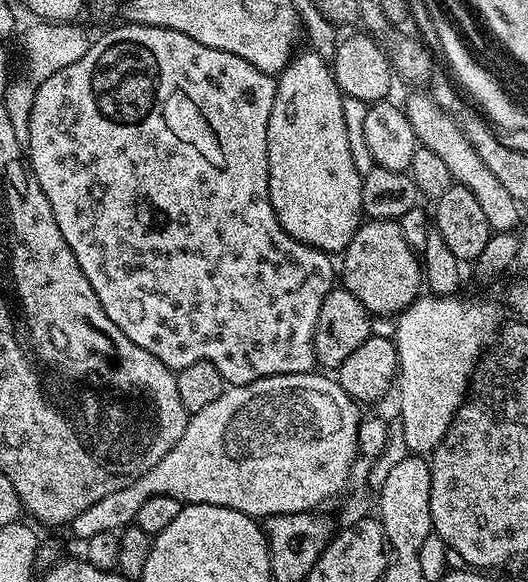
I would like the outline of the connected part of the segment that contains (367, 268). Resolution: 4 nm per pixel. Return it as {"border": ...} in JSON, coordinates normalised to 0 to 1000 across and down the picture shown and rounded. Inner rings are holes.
{"border":[[[697,376],[682,383],[661,423],[650,428],[646,445],[650,445],[650,460],[646,454],[648,493],[657,495],[661,505],[669,505],[669,512],[676,512],[676,519],[684,519],[691,533],[710,546],[741,546],[765,536],[795,507],[805,488],[795,442],[788,428],[778,426],[775,416],[767,416],[767,402],[746,376]]]}

